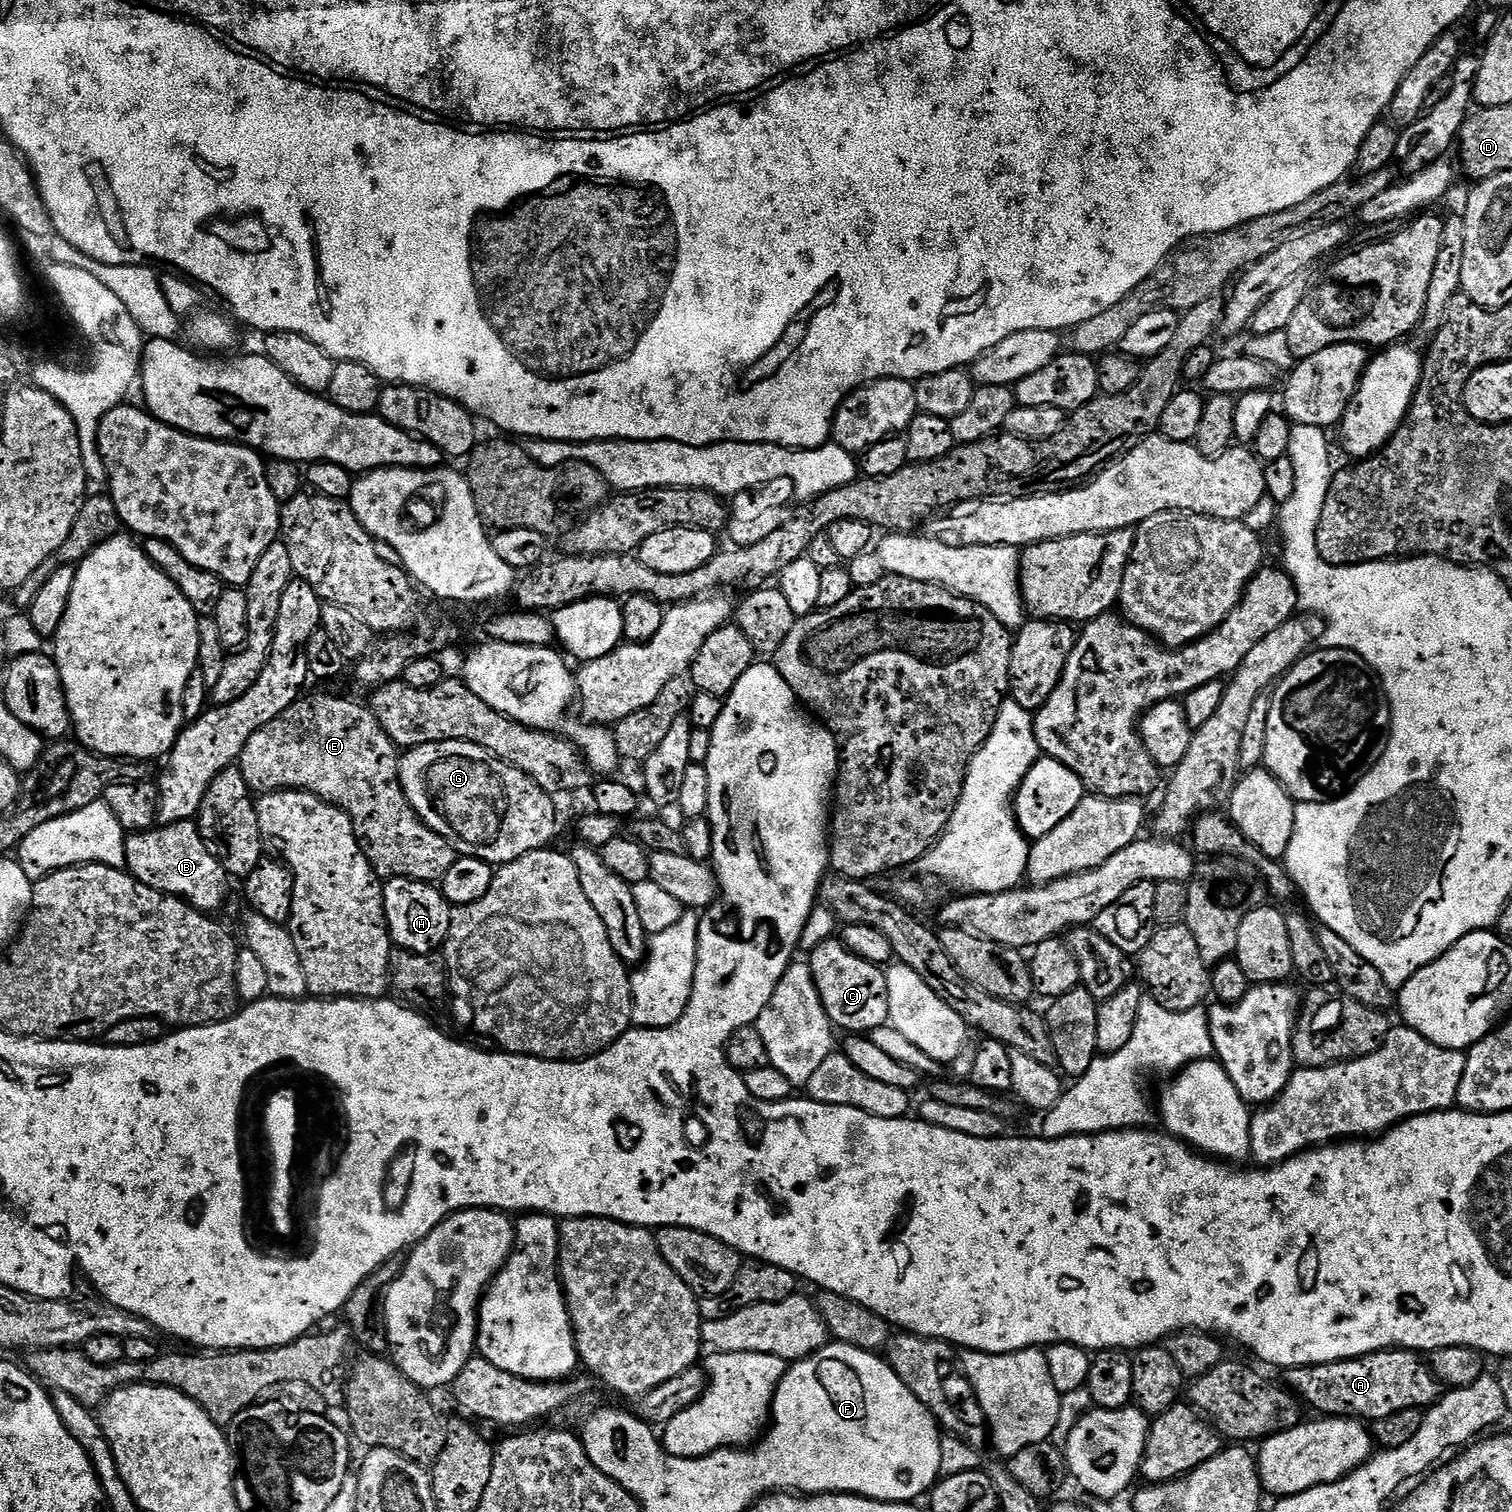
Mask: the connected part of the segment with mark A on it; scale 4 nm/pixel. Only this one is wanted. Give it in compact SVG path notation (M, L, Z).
M1393 1348L1387 1352L1371 1352L1358 1360L1339 1360L1333 1364L1311 1364L1301 1368L1290 1368L1283 1373L1287 1391L1295 1394L1305 1405L1317 1408L1317 1413L1328 1418L1359 1418L1364 1422L1381 1422L1400 1411L1418 1408L1427 1410L1438 1399L1438 1381L1425 1357L1407 1348Z

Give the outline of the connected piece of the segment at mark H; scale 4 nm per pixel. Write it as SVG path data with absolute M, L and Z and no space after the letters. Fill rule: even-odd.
M394 878L384 884L384 913L396 948L427 956L439 953L450 934L452 909L439 887L427 880Z

